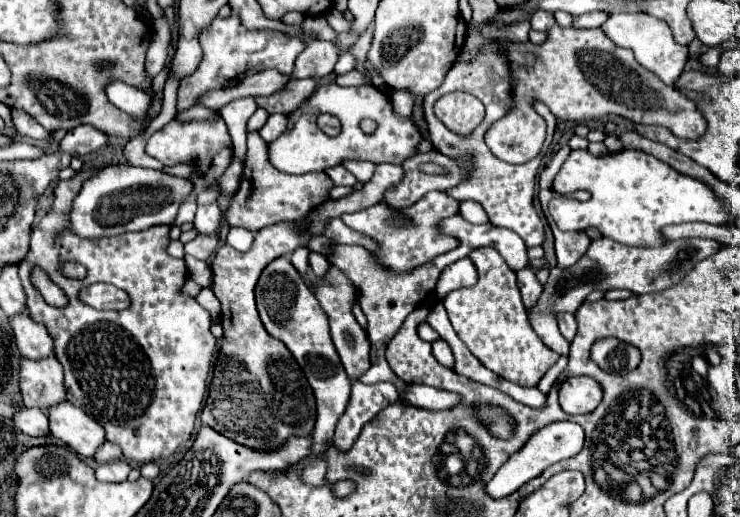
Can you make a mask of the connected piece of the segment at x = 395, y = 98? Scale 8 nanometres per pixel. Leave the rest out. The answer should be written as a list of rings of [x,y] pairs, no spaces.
[[[398,90],[392,92],[392,102],[394,102],[394,110],[398,112],[398,116],[410,116],[412,106],[414,106],[414,96],[406,90]]]

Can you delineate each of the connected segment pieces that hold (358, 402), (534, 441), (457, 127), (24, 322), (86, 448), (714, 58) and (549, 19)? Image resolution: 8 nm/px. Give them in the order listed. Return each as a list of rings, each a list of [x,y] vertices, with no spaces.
[[[360,380],[352,382],[352,396],[346,406],[346,412],[340,416],[334,432],[334,446],[348,450],[356,436],[360,434],[360,428],[370,422],[380,410],[386,406],[398,402],[398,392],[394,384],[390,382],[378,382],[378,384],[362,384]]]
[[[552,422],[552,424],[544,426],[544,428],[540,428],[538,432],[534,432],[526,440],[526,444],[518,452],[514,452],[502,464],[502,468],[496,472],[496,476],[488,482],[488,494],[492,498],[502,498],[502,496],[512,494],[522,484],[536,478],[544,468],[548,468],[548,466],[552,466],[552,464],[556,464],[560,460],[576,456],[582,450],[582,444],[584,444],[584,430],[574,422]]]
[[[452,92],[434,104],[434,114],[446,128],[450,128],[450,132],[468,136],[482,122],[484,108],[474,96],[466,92]]]
[[[22,314],[22,316],[10,316],[10,326],[14,332],[14,340],[18,350],[22,352],[22,356],[26,358],[46,358],[52,356],[52,338],[46,332],[46,328],[42,328],[42,324],[34,322],[30,318],[30,314]]]
[[[64,400],[62,404],[56,404],[54,408],[48,408],[46,412],[48,420],[50,420],[50,432],[60,438],[66,446],[70,446],[74,452],[82,454],[82,456],[94,456],[96,448],[104,442],[104,428],[94,420],[90,418],[84,410],[76,408],[72,402]]]
[[[708,48],[704,54],[702,54],[702,66],[704,70],[712,70],[718,66],[718,60],[720,60],[720,48]]]
[[[538,10],[538,12],[534,12],[534,14],[532,14],[530,24],[532,24],[532,28],[534,28],[534,30],[548,32],[548,30],[556,24],[556,20],[554,20],[554,14],[552,14],[552,12],[542,12],[542,10]]]

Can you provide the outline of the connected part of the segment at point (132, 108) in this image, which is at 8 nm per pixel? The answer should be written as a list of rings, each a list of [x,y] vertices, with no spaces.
[[[112,82],[108,88],[106,88],[106,94],[108,94],[108,100],[128,112],[136,122],[142,120],[146,116],[146,110],[150,106],[150,96],[146,96],[146,92],[142,92],[142,88],[134,88],[134,86],[128,86],[124,82]]]

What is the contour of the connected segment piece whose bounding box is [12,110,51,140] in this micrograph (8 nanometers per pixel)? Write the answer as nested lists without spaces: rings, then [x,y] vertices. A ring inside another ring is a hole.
[[[12,110],[12,120],[14,120],[14,126],[20,134],[28,136],[28,138],[34,138],[34,140],[45,140],[50,136],[49,130],[46,130],[41,126],[34,118],[30,118],[26,112],[18,112],[18,110]]]

